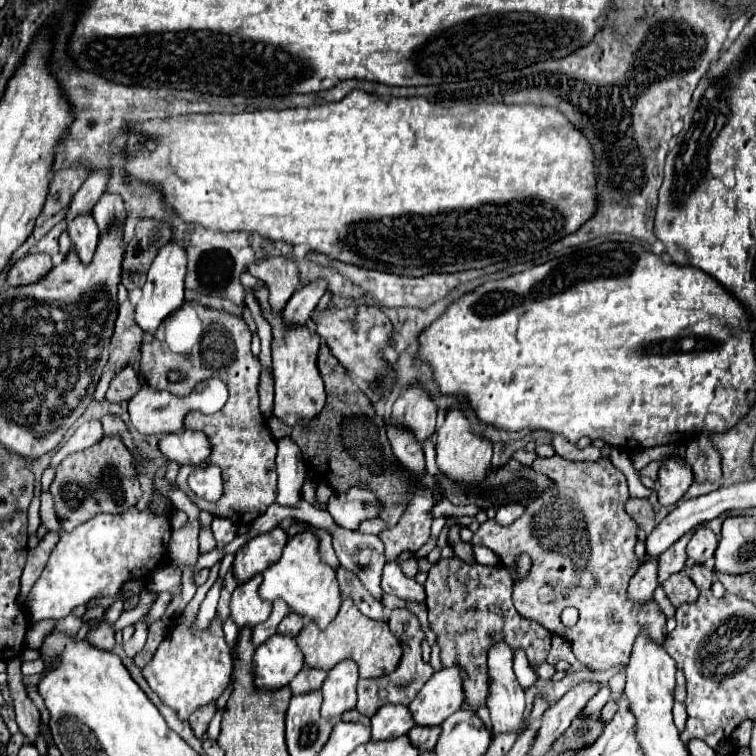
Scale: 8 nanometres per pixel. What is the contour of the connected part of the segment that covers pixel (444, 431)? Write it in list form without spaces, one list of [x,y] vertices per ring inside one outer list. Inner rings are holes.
[[[457,407],[449,409],[443,425],[437,429],[437,465],[443,475],[461,483],[479,483],[485,479],[491,465],[491,441],[473,433],[469,419]]]

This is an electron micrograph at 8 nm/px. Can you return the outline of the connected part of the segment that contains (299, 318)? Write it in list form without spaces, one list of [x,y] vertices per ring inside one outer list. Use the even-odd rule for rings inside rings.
[[[315,279],[309,281],[305,285],[301,285],[293,297],[289,299],[287,307],[283,309],[283,317],[287,325],[303,325],[311,311],[317,307],[319,299],[323,297],[323,293],[327,291],[327,281],[325,279]]]

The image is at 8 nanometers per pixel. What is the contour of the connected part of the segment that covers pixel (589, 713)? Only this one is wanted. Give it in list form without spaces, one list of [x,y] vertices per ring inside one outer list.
[[[608,686],[599,690],[579,713],[579,717],[591,717],[591,719],[599,719],[601,708],[611,699],[611,690]]]

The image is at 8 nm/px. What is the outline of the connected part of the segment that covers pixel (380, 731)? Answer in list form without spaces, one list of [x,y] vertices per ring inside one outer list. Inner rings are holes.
[[[383,705],[371,717],[371,739],[385,741],[385,739],[407,735],[413,725],[415,721],[407,705]]]

